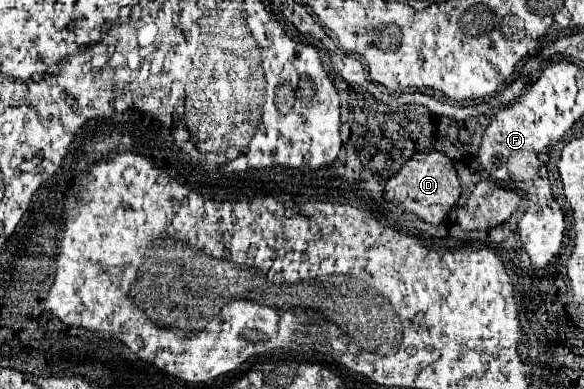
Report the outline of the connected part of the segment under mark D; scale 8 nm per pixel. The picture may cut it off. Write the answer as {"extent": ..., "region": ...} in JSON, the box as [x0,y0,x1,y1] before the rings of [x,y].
{"extent":[383,151,461,227],"region":[[[425,151],[425,153],[413,155],[397,171],[397,175],[387,181],[383,197],[385,197],[385,201],[389,201],[393,205],[403,205],[407,211],[417,215],[421,221],[437,227],[447,219],[453,205],[459,201],[461,183],[459,183],[459,177],[457,177],[451,161],[443,153]]]}

